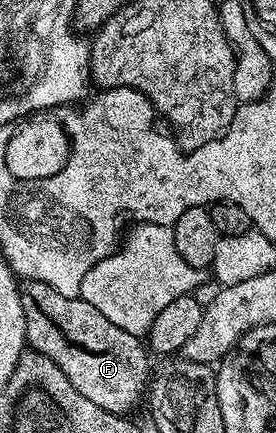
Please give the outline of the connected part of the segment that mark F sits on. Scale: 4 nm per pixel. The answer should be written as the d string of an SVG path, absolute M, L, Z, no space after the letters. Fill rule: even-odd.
M22 280L19 288L28 348L47 355L47 359L55 359L67 379L75 383L75 391L91 399L95 407L122 415L132 414L137 400L146 396L151 381L151 353L146 342L123 331L123 327L115 327L107 315L95 311L91 303L80 297L59 295L55 287L42 281Z

